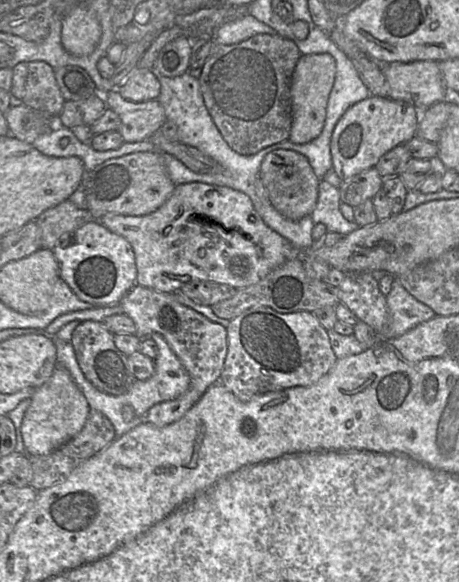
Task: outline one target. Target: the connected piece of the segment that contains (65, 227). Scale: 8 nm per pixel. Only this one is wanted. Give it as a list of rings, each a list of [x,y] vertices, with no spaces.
[[[69,199],[43,211],[35,219],[41,230],[42,248],[53,249],[62,235],[74,231],[91,219],[85,206],[78,206]]]

